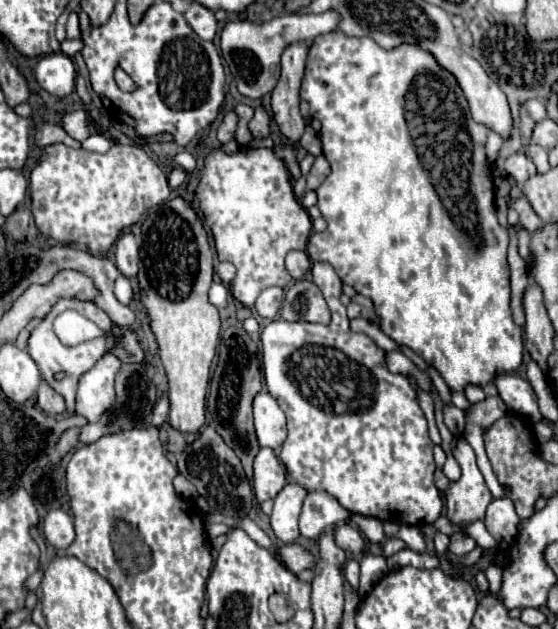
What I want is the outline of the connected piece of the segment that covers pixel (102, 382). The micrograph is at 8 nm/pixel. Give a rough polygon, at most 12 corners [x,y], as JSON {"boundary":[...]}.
{"boundary":[[106,353],[80,377],[75,412],[100,418],[116,403],[120,359]]}

